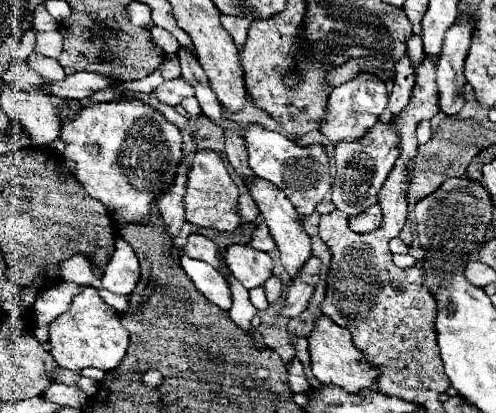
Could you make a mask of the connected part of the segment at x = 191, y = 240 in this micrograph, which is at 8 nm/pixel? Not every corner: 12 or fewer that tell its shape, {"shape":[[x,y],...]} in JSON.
{"shape":[[191,233],[183,247],[187,257],[207,261],[223,275],[217,243]]}

